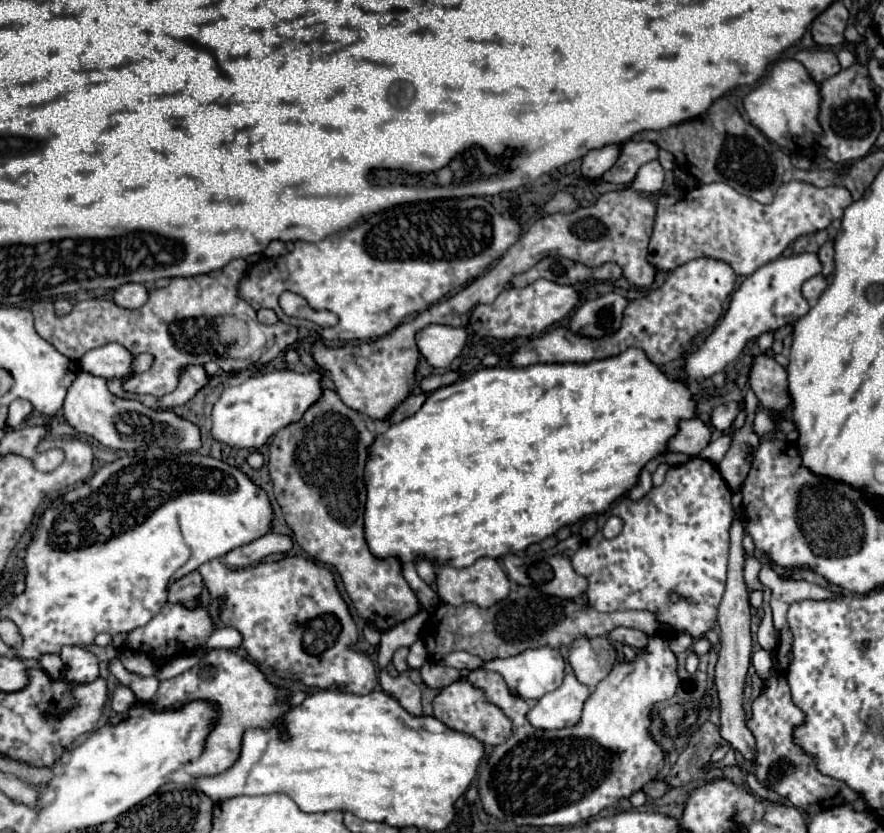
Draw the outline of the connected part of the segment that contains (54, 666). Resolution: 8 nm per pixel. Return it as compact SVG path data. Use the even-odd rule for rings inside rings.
M43 655L39 659L43 671L45 671L52 679L57 679L57 673L65 675L65 665L59 655Z

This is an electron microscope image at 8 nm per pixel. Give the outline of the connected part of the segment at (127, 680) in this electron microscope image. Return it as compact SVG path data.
M113 659L109 663L109 671L119 679L119 683L129 687L135 693L135 697L141 701L151 701L159 689L159 681L155 677L143 677L143 675L131 673L121 665L119 659Z

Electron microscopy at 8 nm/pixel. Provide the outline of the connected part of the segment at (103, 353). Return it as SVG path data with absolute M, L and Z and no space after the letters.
M111 343L105 347L97 347L93 351L87 351L79 359L79 367L85 373L91 373L103 379L113 379L113 377L127 375L131 369L131 361L133 361L133 355L125 347Z

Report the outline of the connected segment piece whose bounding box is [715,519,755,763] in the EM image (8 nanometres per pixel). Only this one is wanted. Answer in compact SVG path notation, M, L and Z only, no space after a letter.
M733 519L729 527L729 573L727 573L727 587L725 595L719 605L719 631L721 631L721 649L719 649L719 661L715 667L715 685L719 691L721 701L721 737L731 745L733 751L741 753L741 757L749 763L755 763L755 737L745 727L745 711L743 711L743 685L747 677L747 669L751 663L751 631L749 631L749 593L747 585L743 581L743 565L745 565L745 553L743 553L743 521Z

